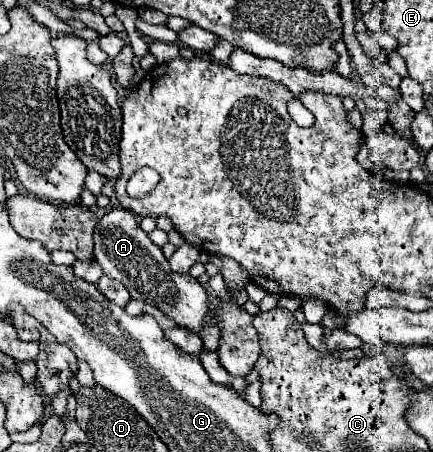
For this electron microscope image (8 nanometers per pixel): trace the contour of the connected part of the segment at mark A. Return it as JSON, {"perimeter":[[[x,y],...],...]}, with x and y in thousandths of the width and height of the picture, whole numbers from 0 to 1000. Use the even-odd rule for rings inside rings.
{"perimeter":[[[282,458],[254,462],[217,507],[217,573],[231,582],[240,604],[277,626],[286,626],[305,653],[305,662],[346,670],[365,679],[379,697],[388,697],[411,723],[430,723],[448,737],[462,737],[476,719],[480,701],[480,648],[476,639],[434,604],[406,608],[374,551],[356,542],[342,520],[323,507],[314,476]]]}

